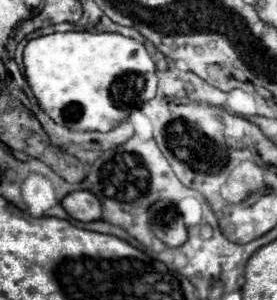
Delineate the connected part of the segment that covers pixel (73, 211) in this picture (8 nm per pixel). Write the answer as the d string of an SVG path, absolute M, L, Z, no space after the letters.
M74 191L62 199L62 207L66 213L82 223L98 221L102 219L102 207L100 201L90 191Z

